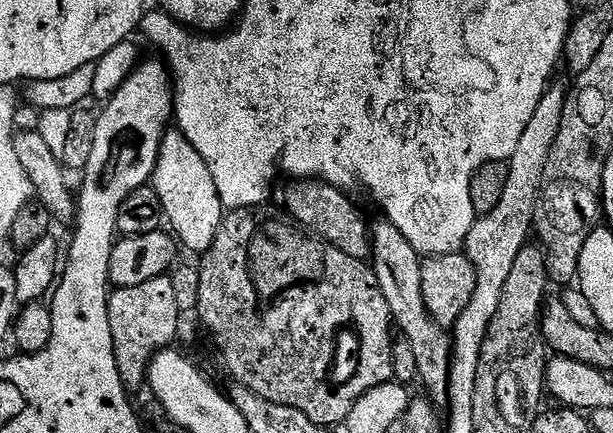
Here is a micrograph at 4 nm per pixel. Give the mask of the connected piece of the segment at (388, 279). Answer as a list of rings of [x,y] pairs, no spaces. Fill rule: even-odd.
[[[378,219],[372,222],[371,225],[371,268],[375,279],[379,283],[379,291],[383,291],[383,299],[387,299],[387,307],[389,308],[389,313],[393,316],[393,324],[407,339],[407,343],[411,343],[411,352],[415,354],[415,367],[417,368],[417,381],[419,385],[422,385],[429,394],[427,394],[428,400],[432,402],[434,406],[440,407],[444,406],[449,400],[449,364],[453,361],[453,345],[451,342],[451,337],[446,330],[442,329],[440,325],[437,325],[430,317],[425,304],[423,303],[423,273],[421,271],[421,262],[423,260],[422,254],[417,252],[415,247],[411,247],[411,243],[407,243],[407,239],[403,239],[403,233],[399,231],[397,227],[392,225],[390,221],[384,219]]]

